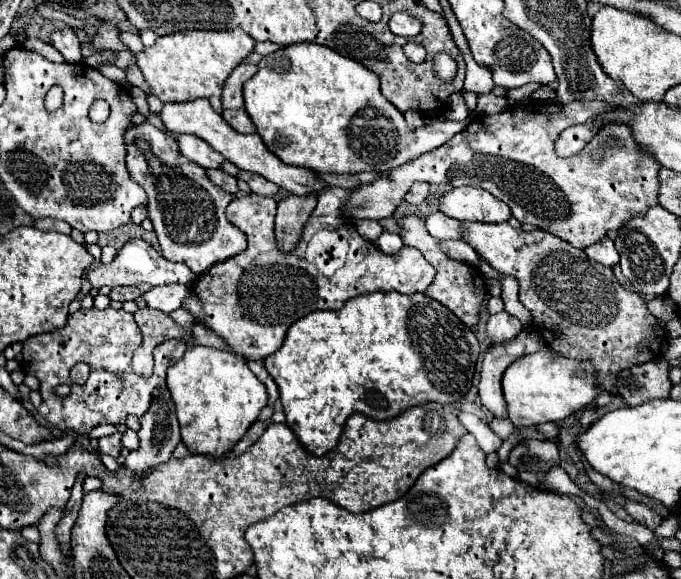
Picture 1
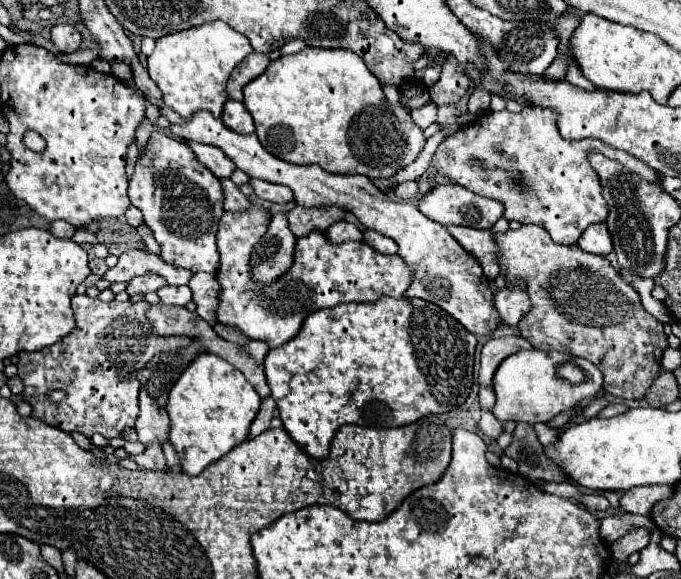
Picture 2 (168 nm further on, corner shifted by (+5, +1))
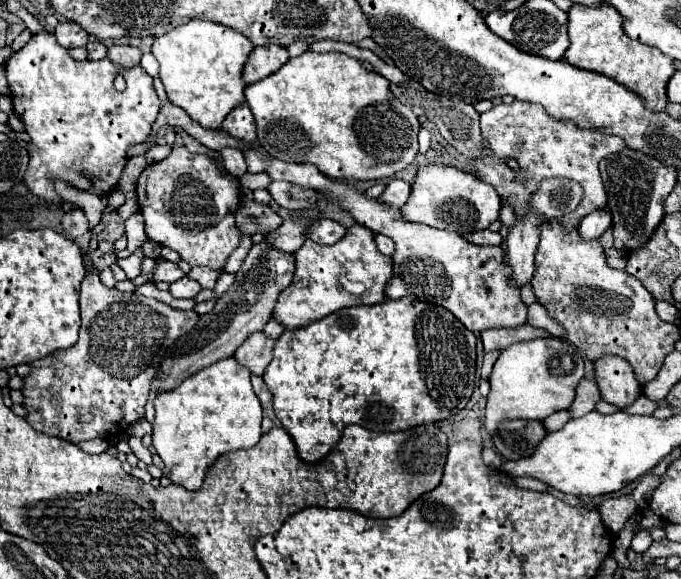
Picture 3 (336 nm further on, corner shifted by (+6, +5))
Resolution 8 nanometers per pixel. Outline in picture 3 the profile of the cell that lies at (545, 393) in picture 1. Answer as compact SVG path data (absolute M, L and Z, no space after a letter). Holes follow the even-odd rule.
M546 337L546 339L532 339L524 343L514 343L502 351L498 357L492 373L490 373L490 393L486 405L486 429L494 433L498 421L504 419L546 419L556 411L566 411L572 401L580 379L584 377L584 361L570 343ZM560 355L570 355L574 361L574 369L570 373L554 375L552 361Z

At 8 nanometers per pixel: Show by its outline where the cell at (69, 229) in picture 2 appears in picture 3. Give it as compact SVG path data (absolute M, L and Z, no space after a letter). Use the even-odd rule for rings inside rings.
M78 207L72 209L72 211L68 211L62 217L62 225L64 225L64 231L68 235L72 235L72 237L82 237L82 235L86 235L86 233L92 231L90 229L90 223L88 223L88 219L84 215L84 211L78 209Z

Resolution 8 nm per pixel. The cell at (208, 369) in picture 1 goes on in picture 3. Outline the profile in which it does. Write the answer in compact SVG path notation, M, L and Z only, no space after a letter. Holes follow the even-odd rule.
M234 357L216 361L200 369L172 391L158 393L158 397L154 399L154 407L156 407L156 419L152 431L152 445L160 455L160 459L164 461L164 475L172 483L182 485L188 491L202 487L208 469L214 465L214 461L220 455L242 447L254 447L262 435L260 431L262 407L250 385L250 371L242 367Z

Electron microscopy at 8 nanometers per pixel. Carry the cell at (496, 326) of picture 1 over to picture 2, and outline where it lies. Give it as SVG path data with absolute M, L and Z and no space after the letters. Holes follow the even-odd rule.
M505 287L501 293L495 295L495 309L503 325L517 327L523 313L527 313L529 309L529 297L523 287L513 287L513 289Z

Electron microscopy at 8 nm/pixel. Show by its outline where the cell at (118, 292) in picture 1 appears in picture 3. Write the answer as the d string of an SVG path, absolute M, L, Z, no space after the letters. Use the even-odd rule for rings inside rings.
M160 261L154 269L154 281L168 281L168 283L174 283L178 281L180 277L184 277L186 273L172 261Z

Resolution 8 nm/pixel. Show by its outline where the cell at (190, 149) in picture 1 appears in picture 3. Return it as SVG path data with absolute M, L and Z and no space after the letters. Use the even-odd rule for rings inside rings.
M224 149L224 151L220 151L220 155L222 155L224 167L226 167L226 171L230 175L242 177L248 171L246 159L244 159L244 153L242 151L238 151L238 149Z

